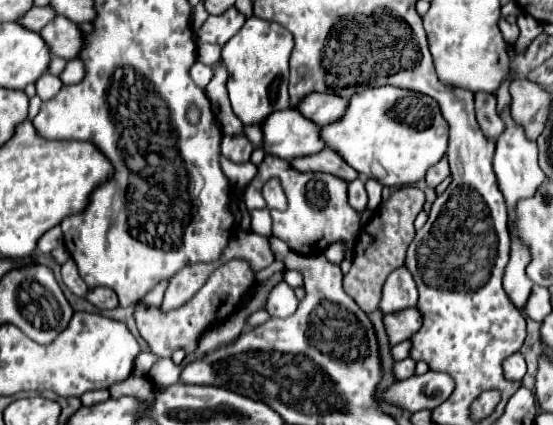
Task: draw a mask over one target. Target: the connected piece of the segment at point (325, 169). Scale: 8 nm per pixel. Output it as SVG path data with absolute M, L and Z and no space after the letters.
M325 147L317 155L295 159L293 167L297 167L299 171L331 173L331 175L337 175L337 177L341 177L345 181L353 181L353 179L359 177L359 173L349 163L345 163L345 159L341 159L341 155L337 151L333 151L331 147Z

